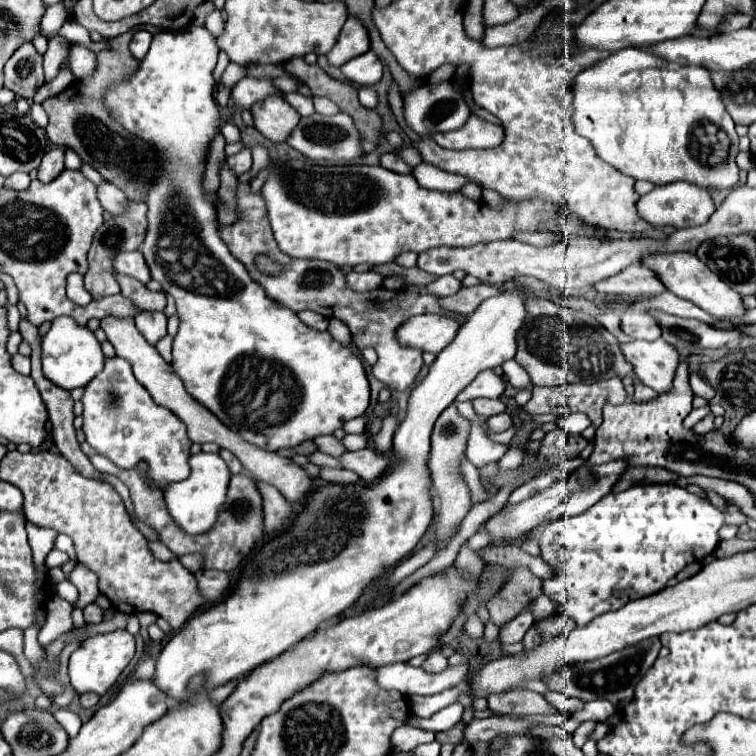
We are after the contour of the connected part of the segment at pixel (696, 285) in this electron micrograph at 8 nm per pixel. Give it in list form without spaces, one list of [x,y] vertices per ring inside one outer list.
[[[655,251],[655,253],[647,253],[641,259],[641,263],[647,265],[647,269],[655,271],[655,275],[659,277],[659,281],[663,281],[667,291],[695,303],[697,307],[701,307],[703,311],[715,317],[735,317],[745,313],[741,295],[735,293],[731,287],[727,287],[727,283],[721,281],[715,273],[711,273],[711,269],[707,269],[707,265],[703,265],[703,261],[699,261],[699,257],[691,251],[675,251],[675,253]]]

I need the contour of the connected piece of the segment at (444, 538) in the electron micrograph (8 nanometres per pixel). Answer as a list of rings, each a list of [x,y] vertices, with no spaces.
[[[449,405],[437,419],[435,427],[433,427],[433,435],[431,435],[431,457],[429,457],[429,469],[431,469],[431,477],[433,477],[433,487],[439,495],[439,515],[435,521],[435,539],[439,547],[445,547],[445,543],[453,537],[453,533],[457,531],[457,527],[461,525],[463,517],[467,515],[467,511],[471,509],[471,499],[469,499],[469,489],[463,481],[461,469],[459,469],[459,461],[465,455],[465,445],[467,445],[467,437],[469,437],[469,421],[463,419],[457,413],[455,405]]]

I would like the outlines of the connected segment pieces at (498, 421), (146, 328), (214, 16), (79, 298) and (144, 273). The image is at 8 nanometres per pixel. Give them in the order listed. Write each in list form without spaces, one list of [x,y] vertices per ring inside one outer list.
[[[501,413],[501,415],[495,415],[495,417],[487,419],[487,427],[489,427],[489,431],[493,431],[493,433],[501,433],[501,431],[509,429],[511,425],[513,425],[513,423],[511,423],[511,417],[509,417],[507,413]]]
[[[141,311],[141,313],[137,313],[135,325],[137,325],[139,333],[151,345],[157,345],[157,341],[167,335],[167,317],[161,311]]]
[[[219,9],[211,11],[211,13],[207,15],[207,19],[205,19],[205,25],[207,25],[207,29],[209,29],[213,35],[219,35],[219,33],[223,31],[223,25],[225,25],[225,21],[223,21],[223,17],[221,17],[221,11],[219,11]]]
[[[71,273],[67,277],[67,297],[75,301],[77,305],[87,305],[91,303],[91,293],[83,287],[83,275],[81,273]]]
[[[141,251],[119,253],[115,257],[115,269],[117,269],[117,273],[129,275],[129,277],[141,281],[141,283],[149,283],[149,279],[151,279],[151,273],[147,269],[147,263],[145,263]]]

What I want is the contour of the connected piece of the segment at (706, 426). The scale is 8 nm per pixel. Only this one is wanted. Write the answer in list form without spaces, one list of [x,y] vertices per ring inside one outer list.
[[[709,413],[707,417],[703,417],[695,427],[693,427],[695,433],[699,435],[705,435],[705,433],[711,433],[711,431],[719,431],[715,425],[713,425],[713,413]]]

